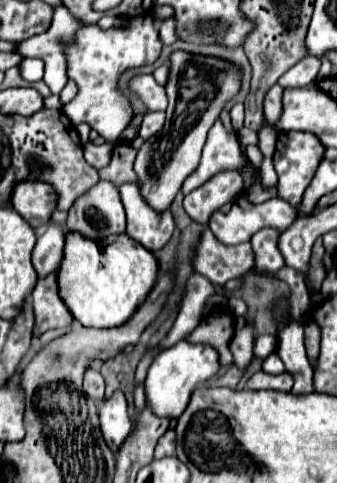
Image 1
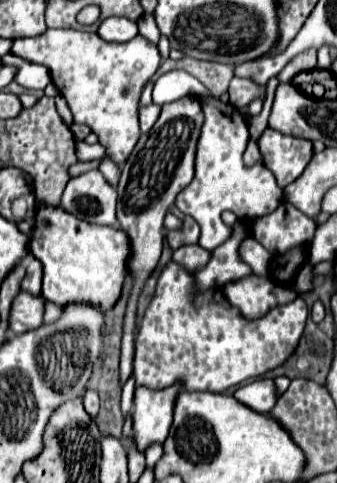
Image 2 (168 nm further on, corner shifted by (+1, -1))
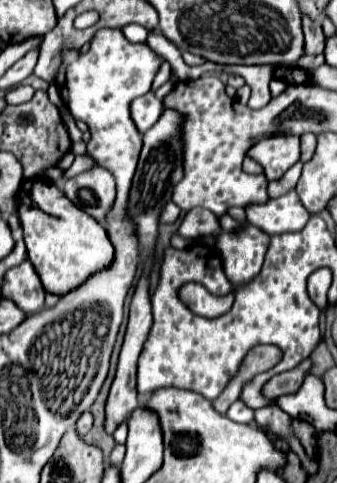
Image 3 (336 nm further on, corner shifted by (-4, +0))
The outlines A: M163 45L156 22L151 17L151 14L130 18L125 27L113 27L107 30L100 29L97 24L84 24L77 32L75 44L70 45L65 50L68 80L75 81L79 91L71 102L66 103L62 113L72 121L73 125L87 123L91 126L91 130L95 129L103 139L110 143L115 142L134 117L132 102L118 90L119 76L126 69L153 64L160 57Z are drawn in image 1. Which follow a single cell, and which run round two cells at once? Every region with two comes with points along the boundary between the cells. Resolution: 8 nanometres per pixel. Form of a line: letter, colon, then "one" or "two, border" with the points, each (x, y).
A: one

